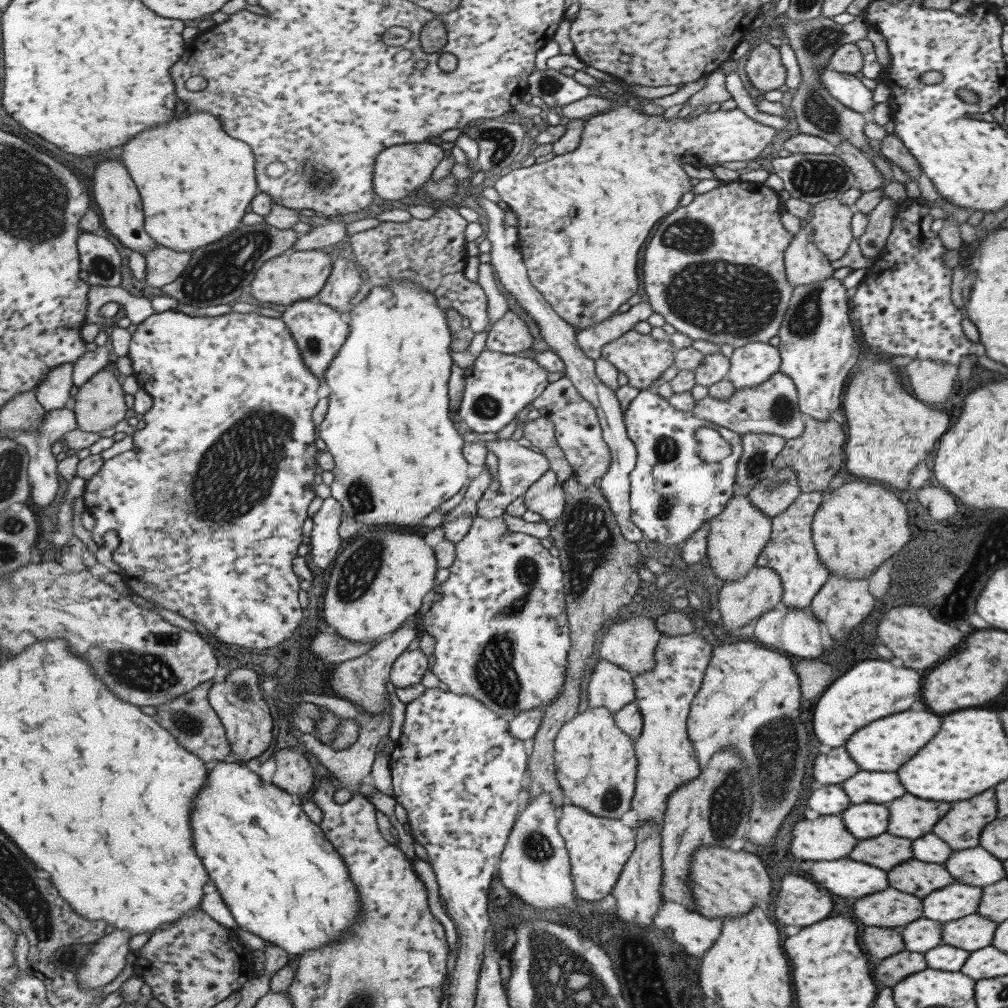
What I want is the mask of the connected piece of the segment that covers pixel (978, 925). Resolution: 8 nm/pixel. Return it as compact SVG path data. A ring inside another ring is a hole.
M974 913L943 924L941 942L971 952L989 946L993 930L995 930L995 922Z

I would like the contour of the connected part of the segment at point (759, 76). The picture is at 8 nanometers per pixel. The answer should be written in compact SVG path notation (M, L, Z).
M775 42L754 43L746 56L744 70L751 86L762 94L783 89L786 70Z

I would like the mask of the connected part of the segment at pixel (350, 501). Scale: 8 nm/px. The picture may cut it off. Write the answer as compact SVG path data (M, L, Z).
M401 279L401 281L391 281L387 285L373 285L369 293L358 304L352 305L346 317L348 324L347 338L331 363L327 366L327 371L323 373L323 382L329 388L327 395L328 403L326 414L319 424L319 439L325 443L328 454L332 457L334 466L331 470L333 481L329 485L331 497L343 508L343 514L359 518L363 524L397 524L397 526L409 526L417 529L422 526L424 516L431 511L436 511L439 504L446 502L454 496L460 488L468 484L467 467L468 463L463 459L462 447L464 442L489 442L498 437L497 433L471 433L466 432L461 438L457 430L453 428L453 423L449 419L447 412L447 378L449 378L449 368L451 368L451 358L449 357L449 344L451 333L447 327L445 310L441 309L433 297L431 291L423 289L419 283Z

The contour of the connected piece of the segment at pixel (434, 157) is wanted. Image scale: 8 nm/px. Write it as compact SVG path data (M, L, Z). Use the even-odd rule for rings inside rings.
M427 141L418 143L395 144L379 151L373 163L373 193L383 200L401 200L411 194L417 187L423 186L431 176L431 172L443 155L443 145L435 145Z

